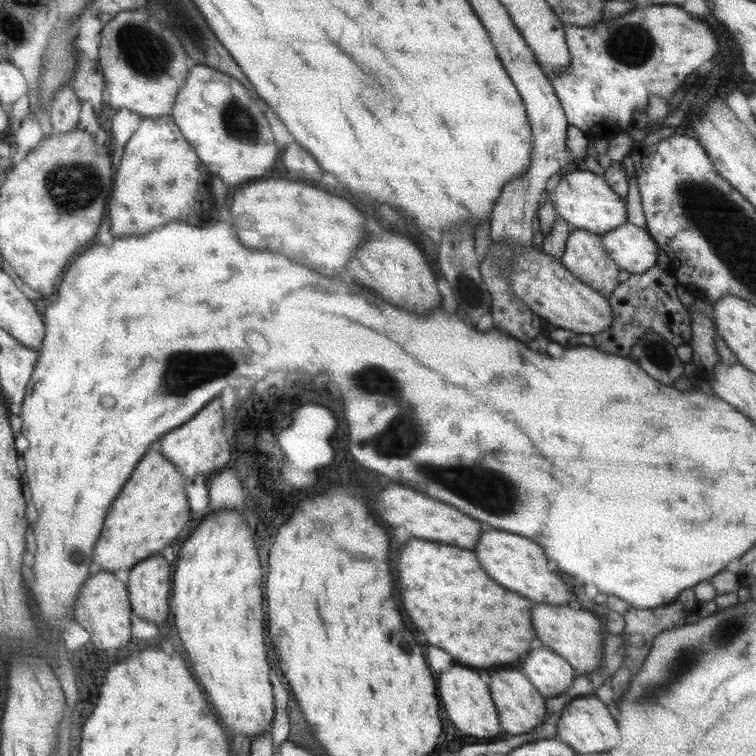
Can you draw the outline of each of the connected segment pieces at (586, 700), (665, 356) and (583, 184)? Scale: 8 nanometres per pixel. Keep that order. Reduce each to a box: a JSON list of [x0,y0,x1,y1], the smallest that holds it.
[[559,696,621,754],[627,332,685,384],[547,170,627,234]]

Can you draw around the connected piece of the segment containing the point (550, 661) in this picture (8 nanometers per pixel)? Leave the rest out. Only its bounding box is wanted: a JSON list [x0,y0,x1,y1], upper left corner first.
[523,650,575,698]

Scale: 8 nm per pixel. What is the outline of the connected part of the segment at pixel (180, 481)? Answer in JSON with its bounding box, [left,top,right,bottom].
[95,450,191,572]

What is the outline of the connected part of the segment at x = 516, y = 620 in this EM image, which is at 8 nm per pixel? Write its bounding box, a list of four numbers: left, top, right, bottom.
[397,538,537,668]

